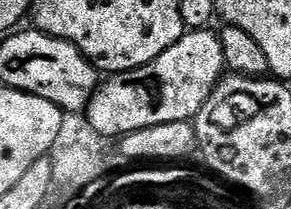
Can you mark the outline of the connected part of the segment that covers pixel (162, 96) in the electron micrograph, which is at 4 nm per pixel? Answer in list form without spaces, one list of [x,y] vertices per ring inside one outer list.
[[[208,29],[188,31],[174,47],[162,51],[158,59],[128,73],[109,76],[97,85],[86,116],[90,126],[105,139],[119,139],[128,133],[142,131],[142,127],[158,127],[158,123],[192,121],[206,102],[213,100],[216,86],[225,73],[219,36]]]

